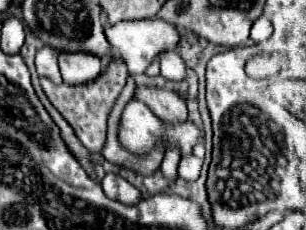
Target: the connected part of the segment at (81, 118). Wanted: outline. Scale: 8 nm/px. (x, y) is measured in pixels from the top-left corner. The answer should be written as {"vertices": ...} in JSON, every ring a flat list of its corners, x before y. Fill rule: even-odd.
{"vertices":[[113,51,113,57,111,57,109,65,105,67,105,71,101,71,101,75,95,81,85,83,85,85,67,85,67,83,55,85,51,79,43,77,41,79,41,87,43,87,45,95,49,97,49,101,59,109,59,113,75,129,75,133,81,139,81,143,91,153,101,153,101,149,105,145,107,113,111,111,111,105,115,103,115,97,121,93,121,89,125,85,125,79,127,79,127,65,121,59,121,55,117,51]]}

